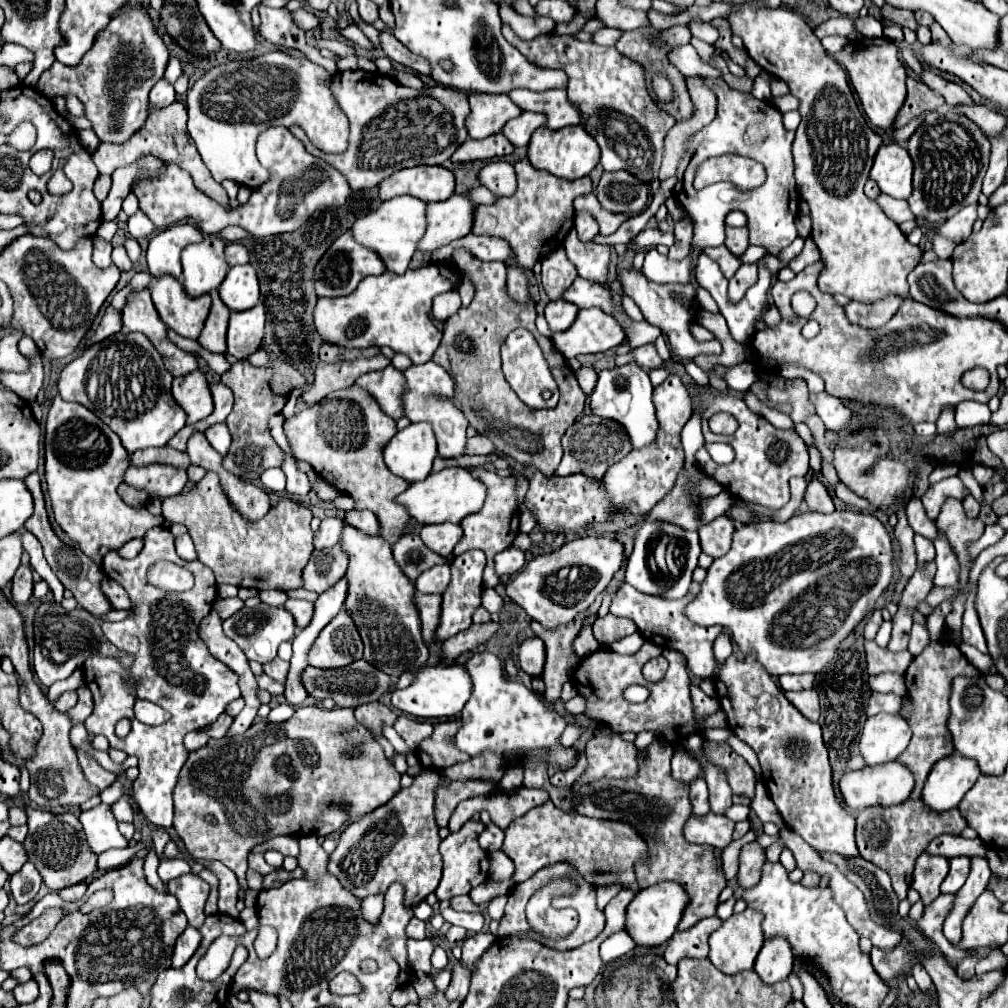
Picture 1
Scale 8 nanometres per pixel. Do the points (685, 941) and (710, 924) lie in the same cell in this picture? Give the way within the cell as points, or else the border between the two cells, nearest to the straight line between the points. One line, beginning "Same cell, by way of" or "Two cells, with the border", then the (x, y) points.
Same cell, by way of (698, 932)

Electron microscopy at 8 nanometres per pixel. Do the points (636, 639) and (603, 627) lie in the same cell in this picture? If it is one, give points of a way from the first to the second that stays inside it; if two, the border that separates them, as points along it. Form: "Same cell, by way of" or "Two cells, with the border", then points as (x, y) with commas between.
Two cells, with the border (604, 647), (605, 645), (616, 643), (618, 640), (621, 640), (622, 638), (631, 636), (632, 634), (639, 632)

